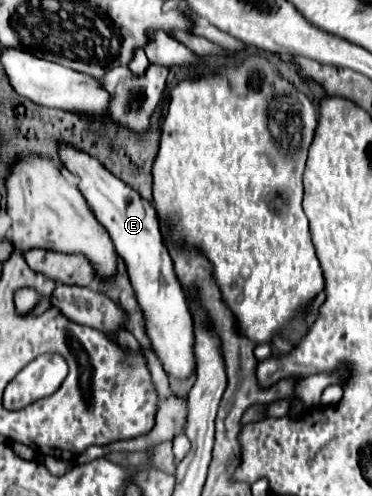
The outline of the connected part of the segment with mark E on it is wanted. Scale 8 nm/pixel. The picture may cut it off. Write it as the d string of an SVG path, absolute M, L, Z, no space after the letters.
M59 143L59 159L63 169L79 177L79 191L95 213L97 221L111 235L115 251L127 265L137 299L143 313L147 315L147 335L163 363L165 373L173 377L189 377L195 369L195 355L191 353L193 319L187 309L181 283L173 271L173 261L163 245L155 207L85 151L79 151L67 143Z

